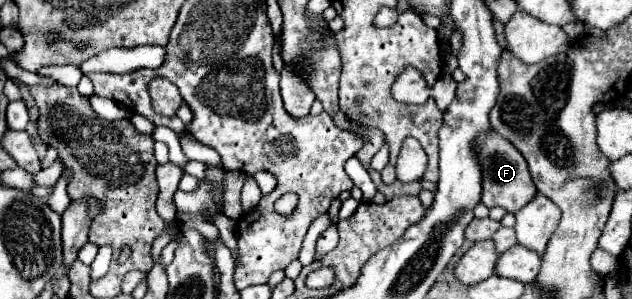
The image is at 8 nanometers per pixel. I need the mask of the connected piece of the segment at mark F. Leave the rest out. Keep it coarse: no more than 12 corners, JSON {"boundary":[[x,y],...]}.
{"boundary":[[490,129],[476,139],[482,203],[516,213],[536,197],[528,163]]}

